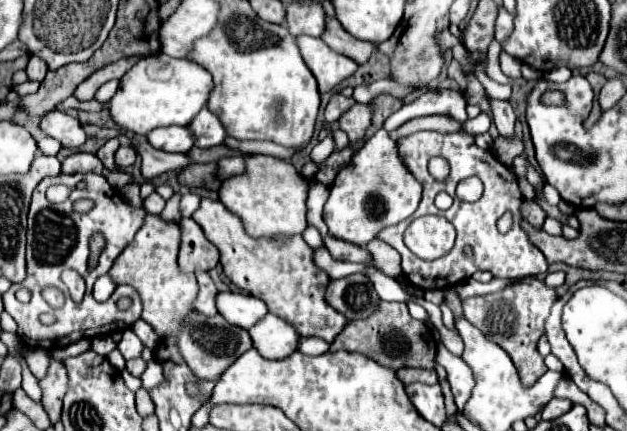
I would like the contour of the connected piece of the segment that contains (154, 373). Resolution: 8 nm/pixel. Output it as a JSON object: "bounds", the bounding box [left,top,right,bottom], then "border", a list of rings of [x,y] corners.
{"bounds":[142,361,164,391],"border":[[[150,361],[146,371],[142,373],[142,385],[146,387],[146,391],[158,387],[164,381],[164,373],[162,373],[162,365],[158,365],[158,361]]]}

